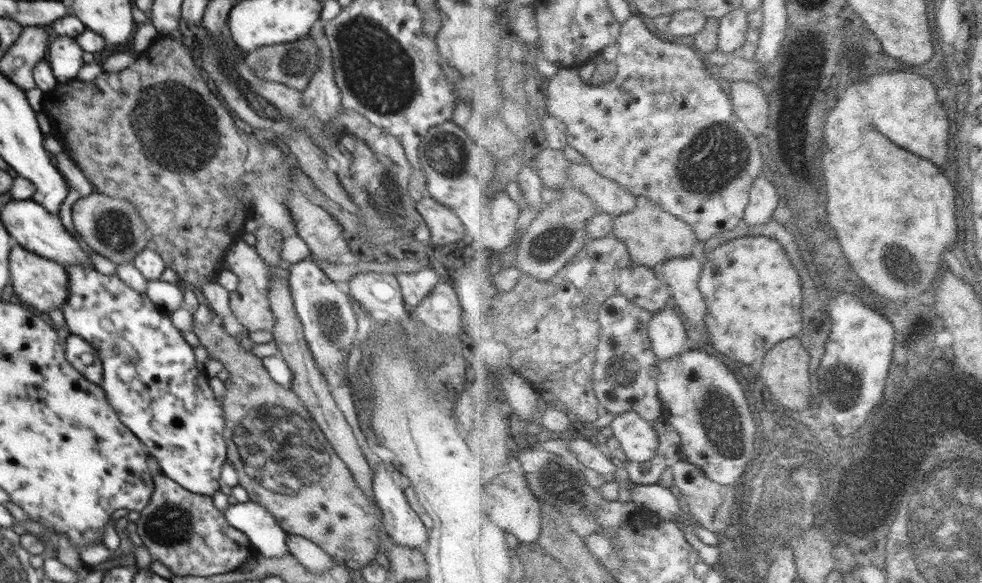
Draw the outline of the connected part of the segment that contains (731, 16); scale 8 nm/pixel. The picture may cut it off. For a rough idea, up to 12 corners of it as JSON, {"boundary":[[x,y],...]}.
{"boundary":[[746,8],[721,19],[719,50],[732,56],[751,28]]}

